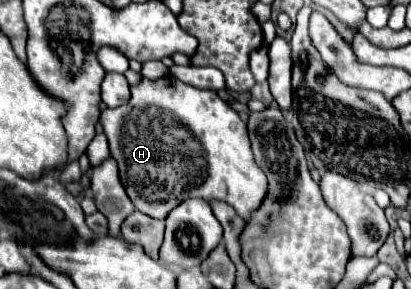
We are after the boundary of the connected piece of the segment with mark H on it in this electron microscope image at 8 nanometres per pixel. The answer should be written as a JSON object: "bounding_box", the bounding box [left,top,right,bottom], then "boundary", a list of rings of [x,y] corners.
{"bounding_box":[100,74,266,220],"boundary":[[[170,74],[154,82],[142,78],[130,92],[128,104],[102,110],[100,124],[136,210],[164,220],[182,200],[196,196],[226,202],[248,220],[266,194],[266,176],[254,162],[246,124],[238,112],[216,92],[182,84]]]}

